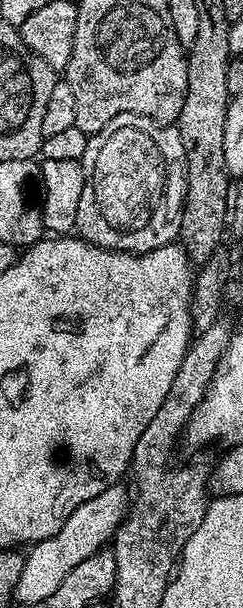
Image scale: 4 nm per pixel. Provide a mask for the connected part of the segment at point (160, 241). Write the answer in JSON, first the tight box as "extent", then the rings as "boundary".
{"extent":[76,114,186,254],"boundary":[[[118,114],[112,120],[108,120],[108,124],[100,128],[100,132],[89,135],[88,148],[84,152],[81,163],[86,173],[86,183],[84,193],[80,195],[80,209],[76,211],[77,237],[105,250],[121,250],[123,254],[147,254],[156,248],[164,248],[179,241],[178,233],[182,227],[182,209],[186,195],[186,157],[177,125],[153,122],[151,118],[146,118],[143,114]]]}

